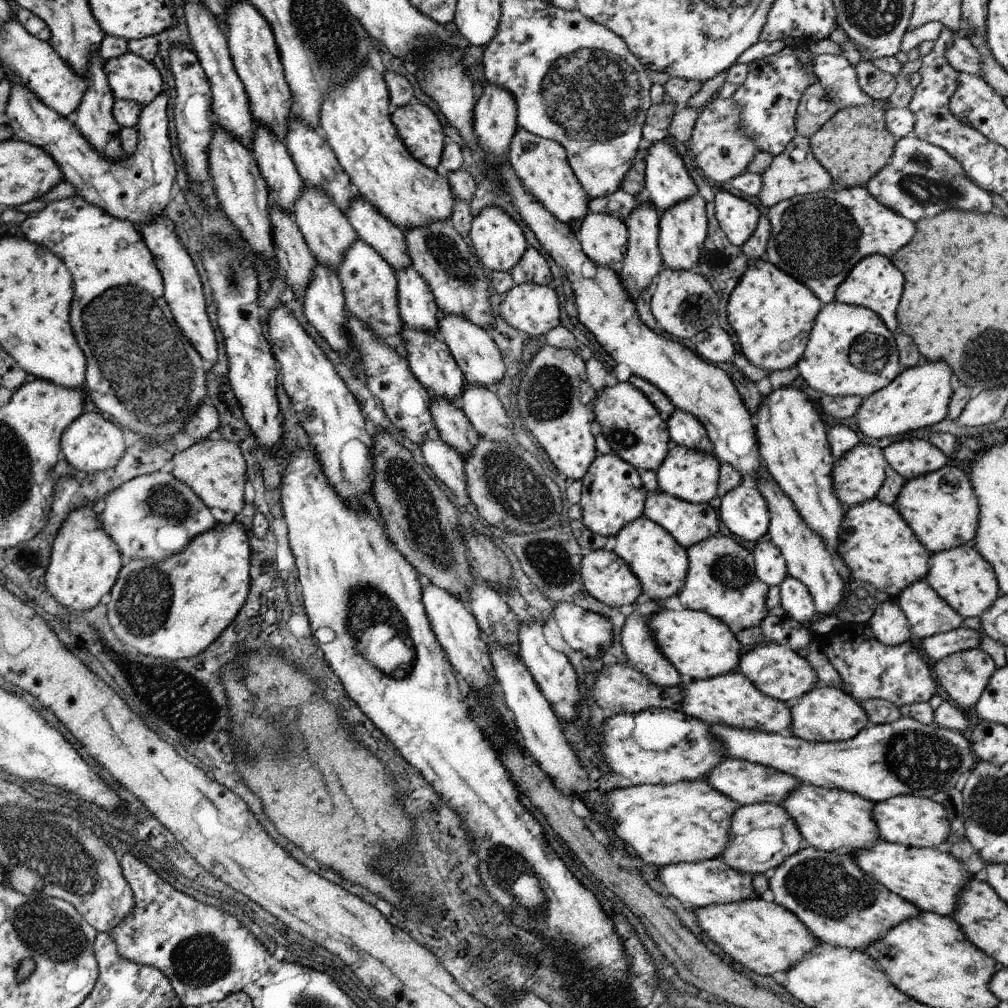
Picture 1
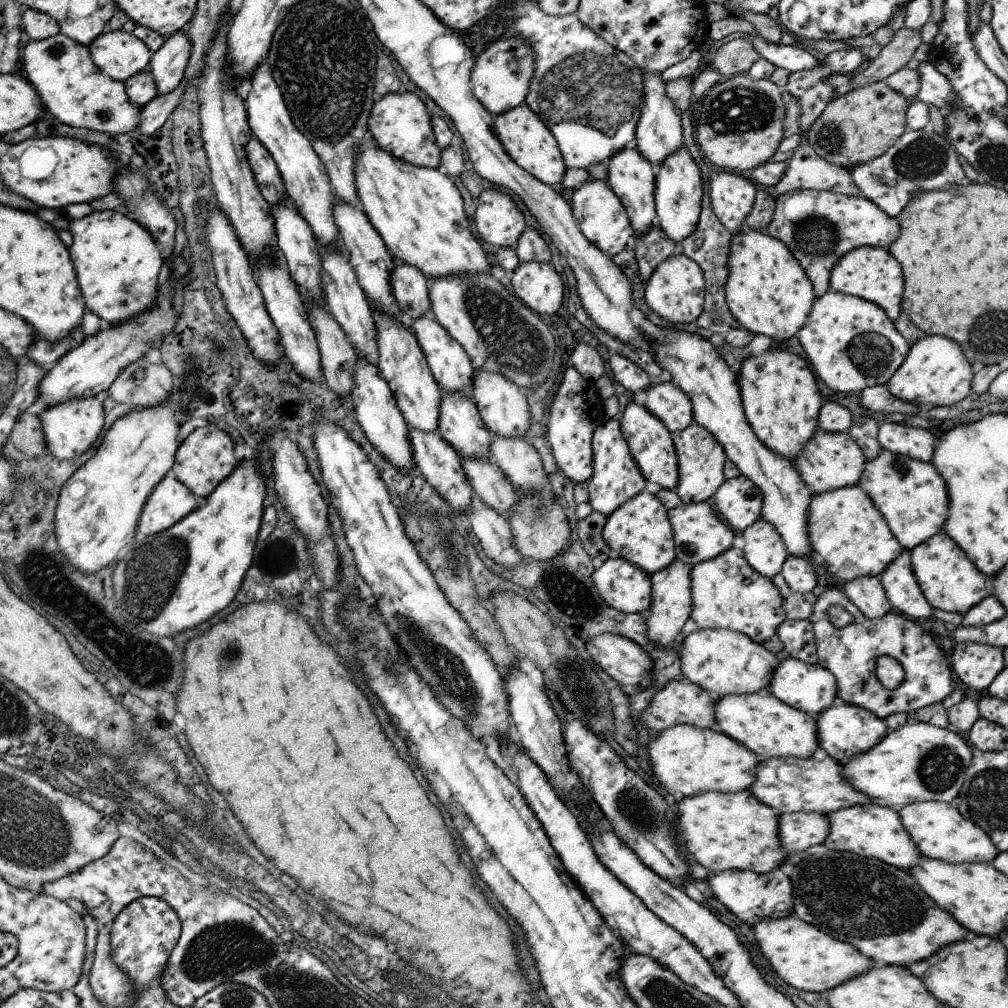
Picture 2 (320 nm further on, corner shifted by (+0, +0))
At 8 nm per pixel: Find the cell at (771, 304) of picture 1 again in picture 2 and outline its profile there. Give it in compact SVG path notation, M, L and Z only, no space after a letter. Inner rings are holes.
M740 230L729 242L727 267L725 299L742 327L778 341L798 335L817 296L809 276L781 240L759 230Z

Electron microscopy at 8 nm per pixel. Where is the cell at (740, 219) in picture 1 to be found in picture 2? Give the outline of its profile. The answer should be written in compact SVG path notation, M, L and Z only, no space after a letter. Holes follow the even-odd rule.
M716 170L710 179L709 195L717 219L730 234L735 235L752 210L757 190L750 178Z

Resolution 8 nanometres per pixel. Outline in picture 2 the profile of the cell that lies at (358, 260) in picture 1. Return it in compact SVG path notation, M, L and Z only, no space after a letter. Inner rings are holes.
M375 309L373 312L380 348L378 368L380 375L390 385L409 428L427 433L436 431L439 425L442 390L432 376L415 334L412 330L406 329L402 322L378 313Z

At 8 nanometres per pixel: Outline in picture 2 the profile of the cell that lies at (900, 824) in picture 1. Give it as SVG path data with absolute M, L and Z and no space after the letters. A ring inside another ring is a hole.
M942 801L910 803L899 810L904 828L919 848L920 854L929 859L947 863L992 863L999 850L992 839L972 819L960 814L954 804Z

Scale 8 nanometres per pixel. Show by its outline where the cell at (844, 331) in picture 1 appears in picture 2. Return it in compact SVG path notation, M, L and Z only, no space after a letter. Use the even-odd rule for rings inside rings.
M830 290L812 303L798 336L814 372L834 392L861 393L868 387L886 385L911 347L877 304Z

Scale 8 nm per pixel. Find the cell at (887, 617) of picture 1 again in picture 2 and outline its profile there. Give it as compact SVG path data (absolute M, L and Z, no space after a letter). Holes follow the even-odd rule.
M864 575L849 580L842 591L869 619L881 617L892 611L878 576Z

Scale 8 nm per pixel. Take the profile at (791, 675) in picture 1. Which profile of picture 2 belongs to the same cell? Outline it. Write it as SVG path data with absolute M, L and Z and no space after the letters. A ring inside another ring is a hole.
M785 655L781 657L780 664L775 668L767 691L779 698L784 704L804 711L814 718L839 701L836 677L828 669L822 668L820 664L806 664Z

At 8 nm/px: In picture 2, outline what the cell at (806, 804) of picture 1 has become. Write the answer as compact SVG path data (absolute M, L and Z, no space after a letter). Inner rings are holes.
M868 803L840 809L828 815L831 833L823 842L833 851L846 851L861 857L878 859L900 870L909 871L920 864L922 854L904 828L899 811L892 807Z

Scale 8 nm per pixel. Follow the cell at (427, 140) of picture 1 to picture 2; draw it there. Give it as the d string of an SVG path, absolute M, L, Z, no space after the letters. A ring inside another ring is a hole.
M395 92L376 101L371 119L368 120L368 132L384 152L409 165L438 169L441 164L441 148L435 139L430 114L416 94Z

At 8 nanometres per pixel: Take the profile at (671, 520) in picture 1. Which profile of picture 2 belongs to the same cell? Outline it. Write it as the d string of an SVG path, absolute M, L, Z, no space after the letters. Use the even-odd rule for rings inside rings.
M706 501L680 505L668 511L675 542L675 556L683 563L695 564L716 558L737 544L734 531Z

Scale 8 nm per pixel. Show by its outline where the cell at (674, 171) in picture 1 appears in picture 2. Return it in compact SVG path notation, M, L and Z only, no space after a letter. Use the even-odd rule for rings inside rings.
M644 72L643 103L633 145L653 164L655 169L664 159L667 159L668 155L683 146L681 116L678 114L673 100L670 100L667 95L665 86L665 80L661 75Z

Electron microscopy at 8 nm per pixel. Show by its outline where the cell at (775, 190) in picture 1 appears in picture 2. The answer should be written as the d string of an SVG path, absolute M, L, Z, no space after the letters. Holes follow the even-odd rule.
M806 131L800 132L800 136L803 138L801 145L786 163L784 176L775 185L776 194L810 189L855 197L861 195L858 183L853 180L849 169L830 164L820 158L806 142Z

